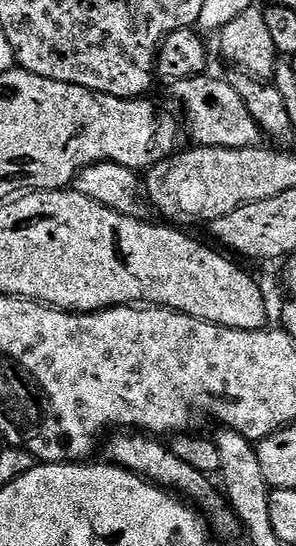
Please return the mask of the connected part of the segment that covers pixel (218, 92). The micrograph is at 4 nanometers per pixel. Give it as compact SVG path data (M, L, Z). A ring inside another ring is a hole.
M212 77L191 78L190 80L182 80L175 83L176 98L184 105L184 110L188 113L188 122L186 118L187 137L189 134L193 138L191 141L197 146L221 146L231 150L241 150L247 146L256 146L261 141L262 131L260 125L250 116L242 96L238 96L238 92L234 92L232 85L223 77Z

